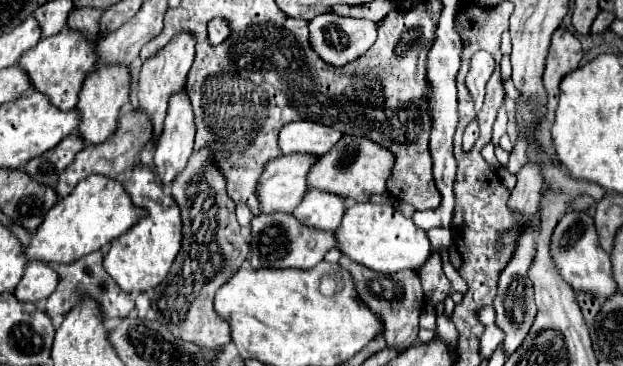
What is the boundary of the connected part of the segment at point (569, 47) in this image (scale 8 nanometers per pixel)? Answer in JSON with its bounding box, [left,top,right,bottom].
[544,27,582,123]

